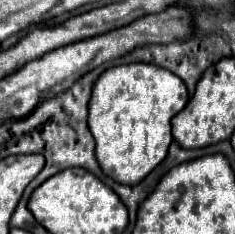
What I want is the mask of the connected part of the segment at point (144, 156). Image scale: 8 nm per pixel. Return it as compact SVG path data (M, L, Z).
M123 64L105 70L95 82L89 102L89 128L97 142L95 154L103 174L121 184L139 184L167 156L167 148L173 142L171 118L185 108L187 100L183 80L155 64Z

